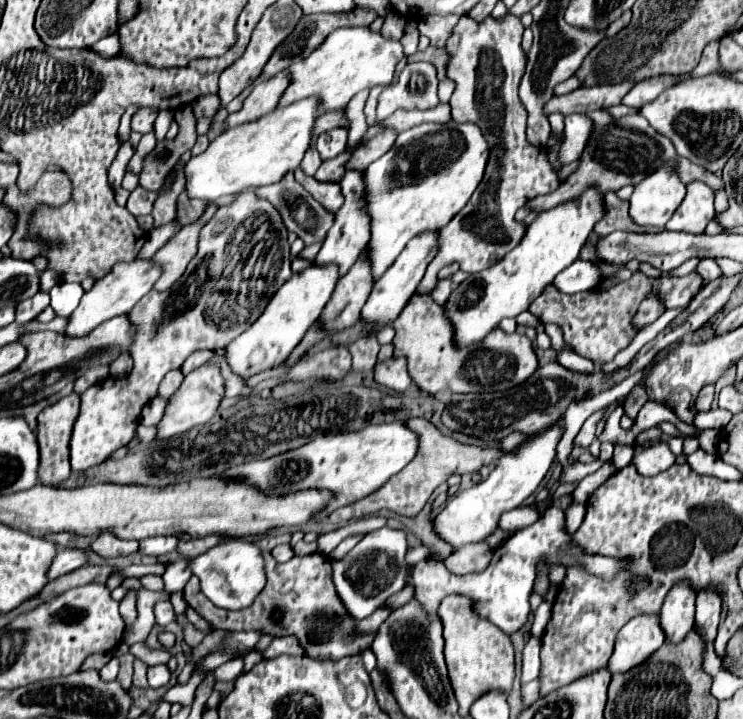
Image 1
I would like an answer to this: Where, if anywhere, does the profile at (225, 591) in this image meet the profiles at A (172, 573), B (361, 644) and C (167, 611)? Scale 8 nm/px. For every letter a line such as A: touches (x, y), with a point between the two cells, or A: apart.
A: touches (190, 568)
B: touches (230, 609)
C: apart

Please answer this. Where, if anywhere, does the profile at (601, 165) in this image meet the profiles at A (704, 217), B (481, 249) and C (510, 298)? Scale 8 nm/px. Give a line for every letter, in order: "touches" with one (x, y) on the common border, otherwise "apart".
A: touches (703, 183)
B: touches (543, 194)
C: touches (573, 198)

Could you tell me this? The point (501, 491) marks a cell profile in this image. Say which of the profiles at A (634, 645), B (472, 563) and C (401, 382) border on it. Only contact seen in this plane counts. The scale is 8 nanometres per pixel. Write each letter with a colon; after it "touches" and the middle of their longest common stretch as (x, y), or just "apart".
A: apart
B: touches (468, 543)
C: apart

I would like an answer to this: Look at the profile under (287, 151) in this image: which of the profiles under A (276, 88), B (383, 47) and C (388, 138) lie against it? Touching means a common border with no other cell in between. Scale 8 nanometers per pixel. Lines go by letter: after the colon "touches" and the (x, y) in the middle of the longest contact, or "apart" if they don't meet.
A: touches (253, 120)
B: touches (302, 99)
C: apart

